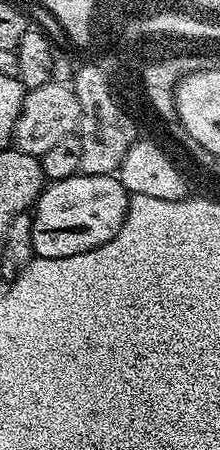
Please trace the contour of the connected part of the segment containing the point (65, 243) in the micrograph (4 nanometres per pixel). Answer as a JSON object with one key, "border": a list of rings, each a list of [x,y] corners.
{"border":[[[115,174],[81,175],[51,180],[31,212],[35,258],[66,258],[106,245],[122,229],[130,192]]]}

